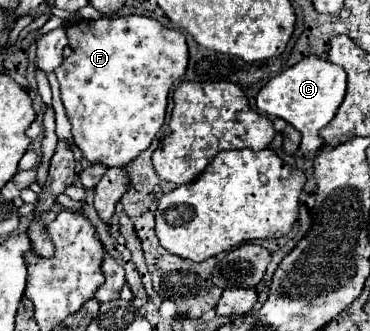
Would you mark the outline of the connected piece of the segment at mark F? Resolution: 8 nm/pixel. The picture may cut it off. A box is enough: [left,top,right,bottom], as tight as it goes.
[58,16,188,166]

